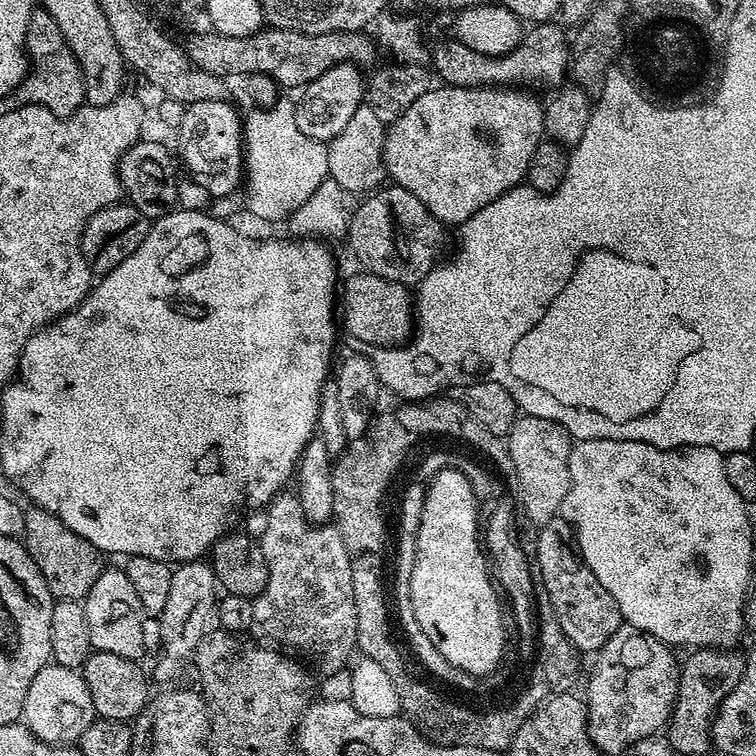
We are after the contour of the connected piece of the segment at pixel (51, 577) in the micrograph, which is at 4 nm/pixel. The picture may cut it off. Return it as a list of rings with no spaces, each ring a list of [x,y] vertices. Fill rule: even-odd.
[[[28,506],[24,508],[24,535],[22,543],[34,558],[46,586],[56,600],[78,600],[90,594],[90,586],[98,582],[98,574],[106,567],[105,557],[82,534],[74,534],[70,526],[62,522],[50,510]]]

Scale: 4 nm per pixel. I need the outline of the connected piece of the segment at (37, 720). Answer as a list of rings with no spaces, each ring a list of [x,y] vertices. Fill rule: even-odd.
[[[49,662],[34,674],[34,682],[30,682],[30,690],[26,690],[22,720],[38,740],[57,746],[75,745],[86,726],[95,719],[97,714],[94,702],[90,702],[90,690],[77,669]]]

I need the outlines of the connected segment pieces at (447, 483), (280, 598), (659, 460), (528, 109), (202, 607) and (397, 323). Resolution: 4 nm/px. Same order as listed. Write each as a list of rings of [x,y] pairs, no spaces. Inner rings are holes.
[[[453,468],[436,473],[427,481],[426,488],[424,505],[418,508],[416,553],[408,579],[414,618],[418,618],[422,634],[434,642],[434,650],[438,650],[450,666],[474,678],[488,672],[492,664],[501,667],[506,656],[500,651],[500,635],[506,631],[506,618],[496,616],[496,600],[492,600],[492,588],[488,588],[488,576],[484,576],[484,564],[480,564],[480,552],[476,552],[476,532],[472,532],[472,519],[478,516],[478,498],[470,482],[466,482],[466,474]]]
[[[277,495],[276,499],[267,505],[269,522],[265,534],[258,539],[262,554],[266,558],[268,581],[252,600],[253,618],[258,628],[260,626],[270,639],[277,640],[272,642],[281,649],[303,658],[309,665],[312,663],[320,674],[329,676],[345,671],[346,665],[353,659],[352,652],[357,651],[356,607],[354,582],[350,578],[350,558],[346,554],[346,542],[342,542],[342,534],[335,526],[331,523],[309,524],[304,519],[302,506],[295,495],[284,495]]]
[[[581,440],[573,443],[570,454],[570,490],[562,502],[559,515],[572,528],[574,547],[585,567],[610,590],[610,598],[618,606],[623,623],[658,638],[663,644],[677,649],[723,648],[736,646],[740,635],[746,632],[746,597],[752,580],[752,524],[748,521],[749,505],[738,496],[726,478],[725,453],[710,446],[694,446],[683,450],[655,448],[637,440]]]
[[[432,86],[384,133],[384,171],[395,187],[410,190],[445,226],[466,223],[482,206],[517,187],[527,177],[534,152],[545,139],[544,104],[539,95],[516,86],[450,88]]]
[[[203,559],[188,560],[184,564],[177,564],[173,567],[172,577],[170,578],[170,595],[168,595],[166,607],[162,609],[162,614],[158,617],[160,621],[160,646],[158,649],[160,657],[156,660],[156,676],[158,679],[176,680],[183,674],[184,667],[187,664],[189,667],[190,661],[196,655],[199,640],[209,627],[208,619],[213,619],[217,603],[218,585],[211,563],[205,562]]]
[[[361,271],[342,284],[342,328],[367,346],[400,346],[414,332],[414,296],[405,285]]]

